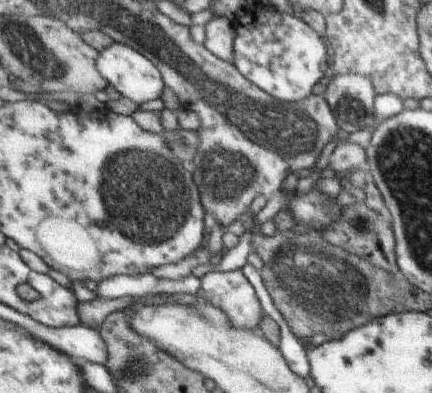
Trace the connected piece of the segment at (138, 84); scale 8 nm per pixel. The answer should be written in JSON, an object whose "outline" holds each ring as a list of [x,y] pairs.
{"outline":[[[114,43],[111,46],[107,46],[99,54],[96,68],[107,84],[113,86],[121,96],[138,105],[157,100],[161,97],[165,87],[161,72],[144,55],[123,43]]]}

